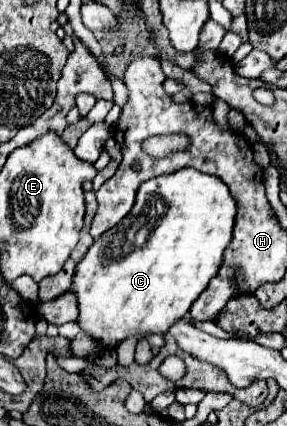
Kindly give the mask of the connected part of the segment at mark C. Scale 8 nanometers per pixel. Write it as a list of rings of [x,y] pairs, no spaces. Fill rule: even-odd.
[[[184,168],[174,174],[146,180],[138,190],[132,212],[118,226],[94,240],[84,258],[74,268],[72,292],[76,294],[78,302],[76,322],[80,324],[82,332],[96,340],[96,344],[104,350],[116,350],[128,338],[142,340],[148,334],[166,334],[168,328],[178,322],[190,310],[192,302],[206,290],[210,278],[216,276],[220,258],[232,240],[234,216],[236,202],[228,186],[214,176],[196,172],[194,168]],[[122,224],[146,224],[150,228],[150,236],[142,248],[132,250],[128,256],[120,256],[118,260],[106,258],[104,254],[108,244],[112,242],[114,234],[120,234],[118,228],[122,228]]]

